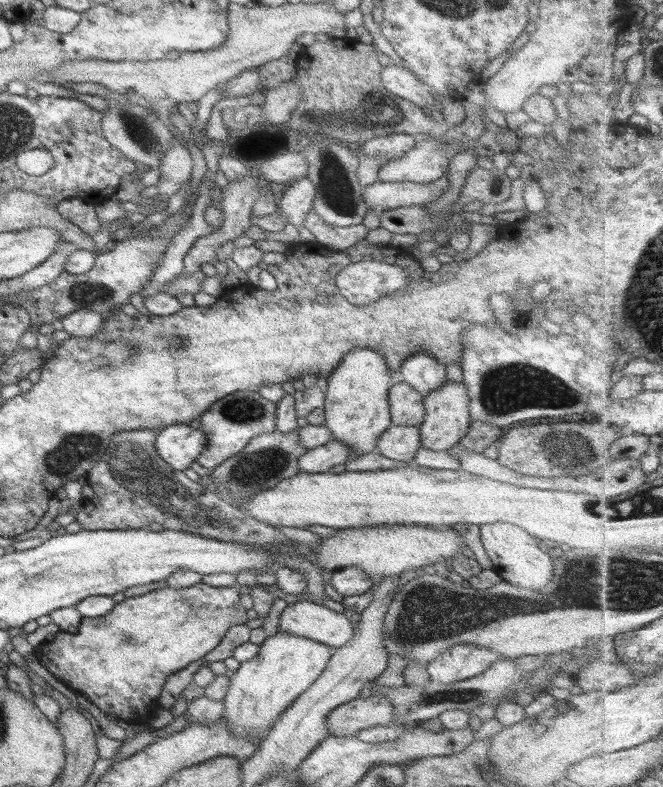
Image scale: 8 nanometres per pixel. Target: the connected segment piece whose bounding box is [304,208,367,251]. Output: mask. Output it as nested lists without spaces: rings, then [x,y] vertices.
[[[312,208],[304,218],[304,227],[312,234],[313,240],[331,251],[345,250],[363,240],[367,232],[364,224],[361,222],[346,227],[331,226],[321,220]]]

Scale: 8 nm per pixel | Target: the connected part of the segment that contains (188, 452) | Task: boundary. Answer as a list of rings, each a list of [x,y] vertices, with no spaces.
[[[171,424],[155,434],[155,452],[171,470],[183,471],[205,450],[205,437],[189,425]]]

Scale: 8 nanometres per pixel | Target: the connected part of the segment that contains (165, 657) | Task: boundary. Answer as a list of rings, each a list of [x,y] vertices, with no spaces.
[[[199,582],[186,588],[165,587],[136,597],[125,597],[100,617],[82,617],[71,632],[58,630],[52,640],[42,644],[42,652],[55,666],[53,676],[77,694],[89,698],[89,702],[101,712],[118,720],[142,722],[156,711],[157,708],[152,705],[170,674],[190,667],[190,662],[203,658],[219,644],[231,626],[247,622],[238,591],[237,586],[211,588]]]

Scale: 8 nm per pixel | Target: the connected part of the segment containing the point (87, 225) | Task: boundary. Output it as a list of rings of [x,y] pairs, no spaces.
[[[78,198],[61,200],[56,205],[56,211],[71,224],[92,237],[98,229],[99,223],[95,217],[93,205]]]

